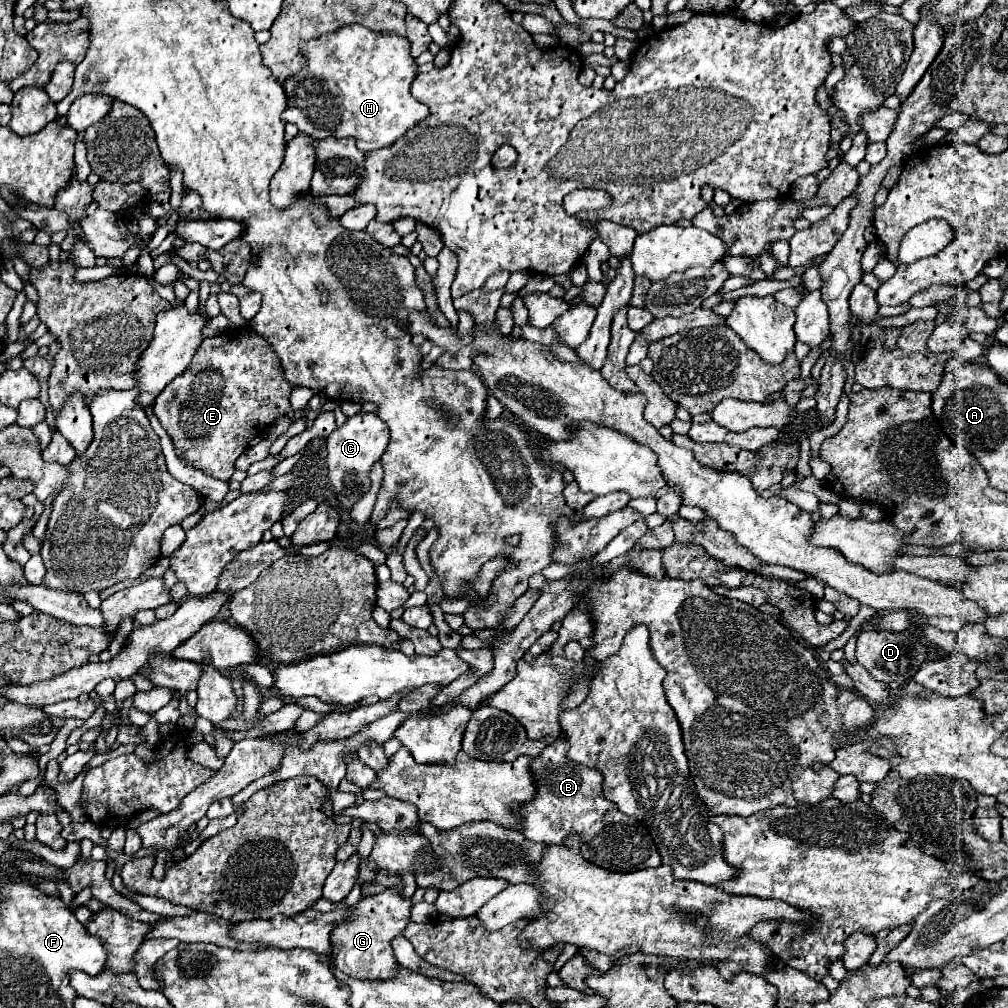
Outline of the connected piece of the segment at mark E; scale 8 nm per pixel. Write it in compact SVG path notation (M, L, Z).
M236 328L206 338L194 354L190 368L162 390L162 396L158 396L152 408L164 430L174 440L178 456L218 480L230 480L236 458L250 446L252 438L266 434L268 426L274 424L278 416L294 416L294 420L304 416L304 408L292 410L290 406L292 388L294 386L284 378L284 368L270 342L252 328Z

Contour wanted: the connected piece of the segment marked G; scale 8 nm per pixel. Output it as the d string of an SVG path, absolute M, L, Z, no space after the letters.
M388 888L374 896L362 896L354 906L346 910L342 924L334 926L332 942L340 952L336 952L334 966L342 968L352 978L358 980L388 980L396 972L396 958L392 952L392 938L400 936L410 922L412 902L404 900L396 888Z

